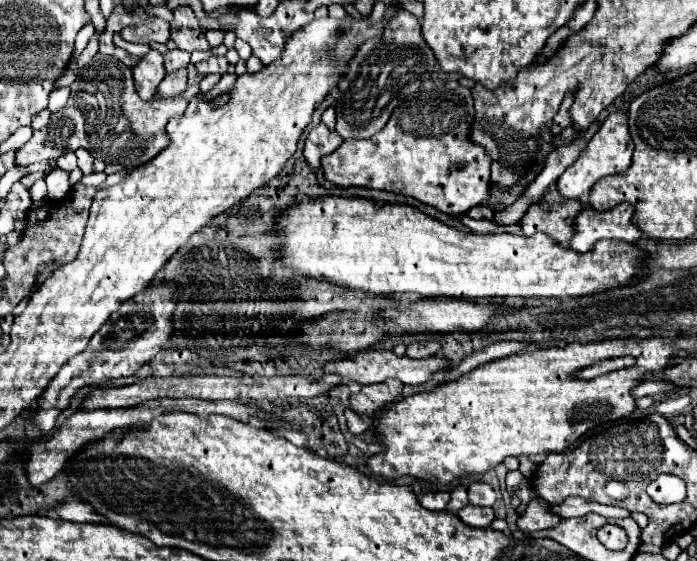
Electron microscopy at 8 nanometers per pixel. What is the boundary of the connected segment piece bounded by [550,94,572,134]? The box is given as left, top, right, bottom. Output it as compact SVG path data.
M568 94L568 96L564 98L564 102L560 104L560 110L558 110L558 114L554 116L552 126L550 126L552 134L560 134L560 132L562 132L566 126L572 126L572 118L570 118L570 106L572 106L572 94Z

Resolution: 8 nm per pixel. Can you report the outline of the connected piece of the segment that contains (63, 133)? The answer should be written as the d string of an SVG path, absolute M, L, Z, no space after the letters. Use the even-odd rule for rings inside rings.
M98 56L84 66L78 82L86 84L86 88L74 90L68 106L52 114L48 126L34 132L32 138L20 150L16 150L16 166L48 162L62 156L64 152L84 148L96 160L106 164L120 164L130 170L138 168L168 146L166 124L172 116L182 114L188 106L188 100L182 96L152 102L142 100L136 92L132 70L120 64L120 60L108 56Z

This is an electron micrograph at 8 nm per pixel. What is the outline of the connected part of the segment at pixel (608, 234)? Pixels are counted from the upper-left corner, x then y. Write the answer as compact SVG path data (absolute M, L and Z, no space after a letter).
M628 204L628 224L626 222L614 222L614 212L594 212L590 206L578 216L576 220L576 232L570 240L570 248L576 248L576 252L590 252L594 244L602 238L614 238L624 242L636 242L642 238L640 228L632 222L634 208Z

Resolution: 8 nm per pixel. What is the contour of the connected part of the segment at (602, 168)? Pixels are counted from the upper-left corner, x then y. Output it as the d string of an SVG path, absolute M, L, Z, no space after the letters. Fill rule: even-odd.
M614 112L610 114L600 130L590 138L586 148L580 152L578 160L564 170L564 174L558 178L558 192L566 198L580 198L586 200L590 188L594 182L598 182L604 176L612 176L618 172L618 166L622 166L622 172L630 166L632 162L632 152L634 152L634 142L628 132L628 116L624 112Z

